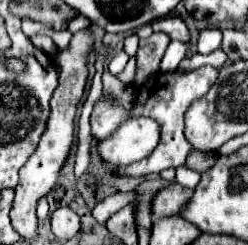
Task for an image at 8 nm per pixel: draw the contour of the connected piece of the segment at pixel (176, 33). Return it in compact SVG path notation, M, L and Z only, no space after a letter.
M175 16L175 18L167 18L167 22L153 22L153 32L163 32L167 34L171 40L183 40L185 44L191 40L191 34L185 26L185 22Z

